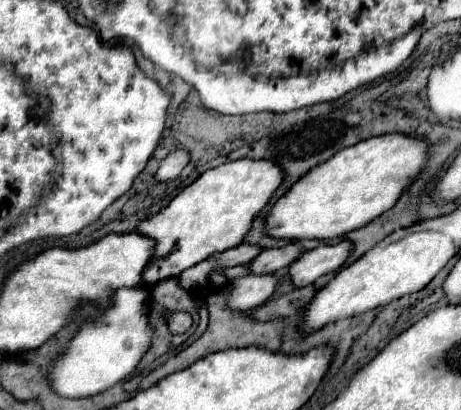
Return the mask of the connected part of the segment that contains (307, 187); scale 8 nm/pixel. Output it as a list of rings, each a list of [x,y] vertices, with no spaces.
[[[392,133],[338,151],[276,201],[266,219],[266,233],[282,239],[334,239],[368,225],[390,211],[418,179],[428,165],[428,149],[430,143],[424,137]]]

